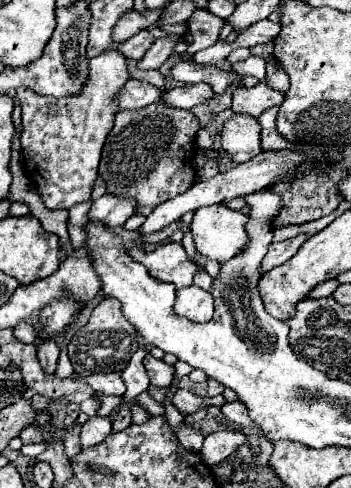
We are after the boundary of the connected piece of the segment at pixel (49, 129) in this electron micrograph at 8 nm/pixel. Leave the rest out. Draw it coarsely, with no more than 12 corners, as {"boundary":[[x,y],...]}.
{"boundary":[[90,58],[78,96],[16,90],[22,154],[48,208],[90,200],[130,74]]}

